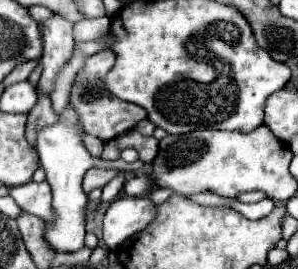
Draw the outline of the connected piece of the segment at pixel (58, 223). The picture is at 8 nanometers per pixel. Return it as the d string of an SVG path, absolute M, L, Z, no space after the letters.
M69 103L59 121L55 125L43 127L37 133L37 151L39 151L39 159L41 159L41 167L45 169L47 175L47 183L53 189L53 209L57 213L55 221L53 221L53 229L45 229L45 237L49 241L49 245L55 251L79 251L85 247L85 211L87 211L87 195L81 189L81 181L87 169L98 166L107 169L117 169L120 171L130 172L137 171L143 167L144 163L137 160L133 163L127 163L122 159L107 161L103 159L95 159L89 155L89 151L83 145L83 127L79 121L77 111L73 109L73 105Z

